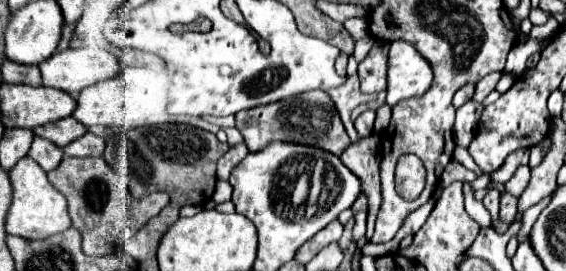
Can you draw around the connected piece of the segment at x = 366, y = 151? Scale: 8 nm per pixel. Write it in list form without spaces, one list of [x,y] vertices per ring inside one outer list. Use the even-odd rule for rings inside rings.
[[[369,136],[369,138],[355,142],[355,144],[349,144],[339,158],[357,178],[361,178],[363,192],[369,196],[369,218],[367,218],[367,240],[369,240],[373,234],[377,212],[381,208],[381,182],[379,182],[381,148],[379,148],[379,138]]]

